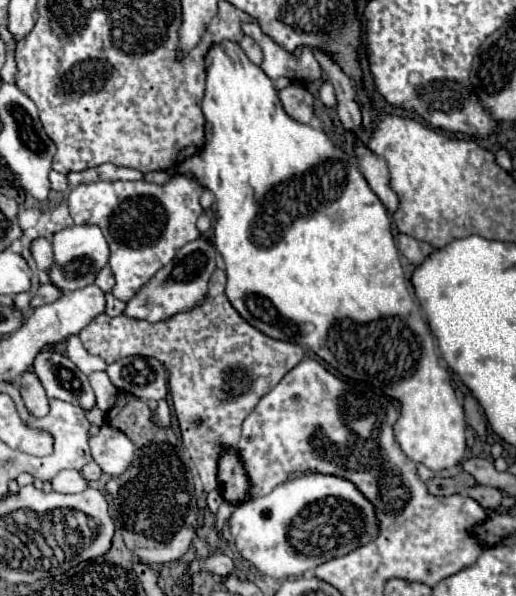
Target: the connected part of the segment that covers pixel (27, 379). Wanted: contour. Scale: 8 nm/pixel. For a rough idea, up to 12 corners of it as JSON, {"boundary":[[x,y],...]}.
{"boundary":[[36,373],[20,377],[20,393],[32,415],[48,413],[48,397]]}

